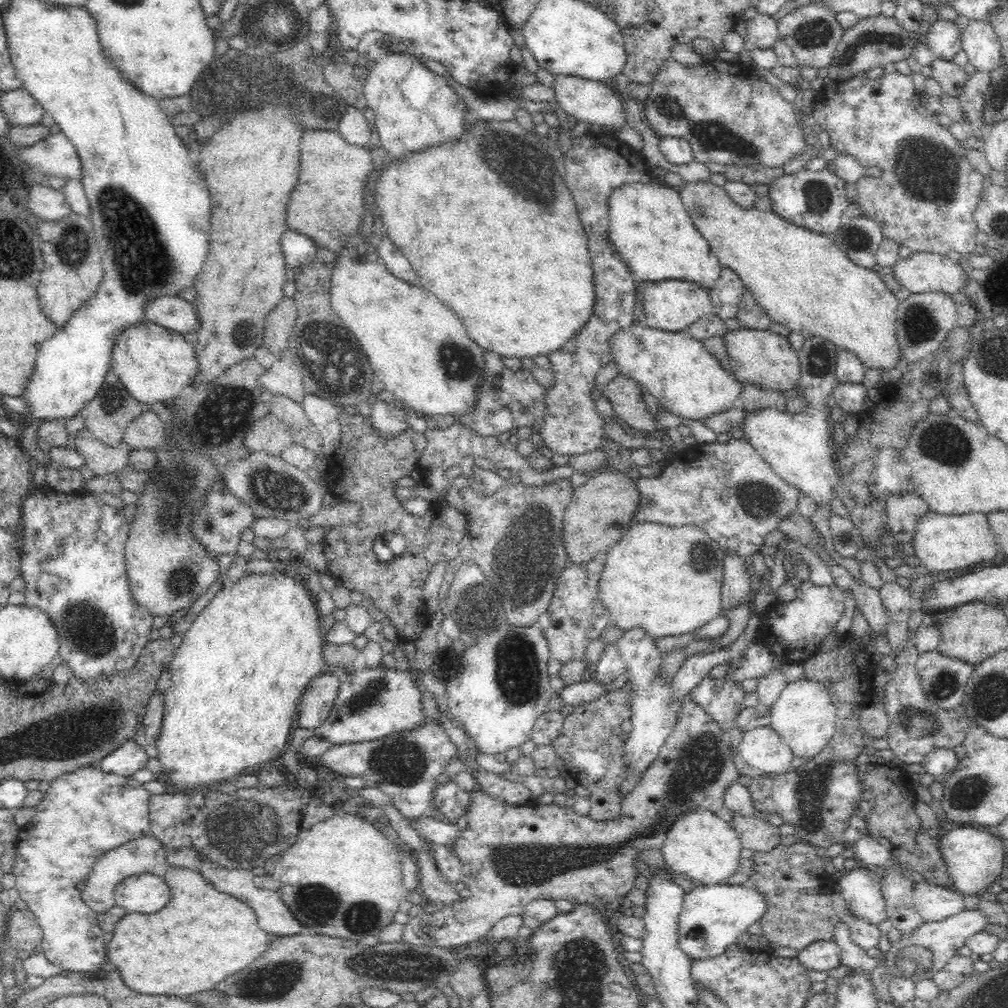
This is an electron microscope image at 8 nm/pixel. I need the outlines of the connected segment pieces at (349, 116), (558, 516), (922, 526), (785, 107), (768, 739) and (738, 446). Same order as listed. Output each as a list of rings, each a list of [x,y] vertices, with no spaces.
[[[348,105],[341,112],[337,122],[337,131],[348,144],[368,148],[369,128],[367,119],[363,111],[353,105]]]
[[[558,478],[536,486],[505,481],[494,494],[486,496],[474,492],[470,485],[458,490],[464,502],[467,536],[472,540],[471,560],[498,592],[507,622],[518,626],[532,625],[542,613],[547,612],[561,573],[570,563],[563,541],[563,526],[575,490],[572,482],[569,478]]]
[[[928,511],[914,525],[911,538],[913,555],[933,574],[978,564],[996,556],[995,534],[982,513],[944,515]]]
[[[670,58],[650,84],[650,92],[641,103],[646,123],[657,136],[685,138],[692,147],[694,160],[701,163],[780,166],[790,158],[796,158],[806,145],[796,115],[798,108],[782,98],[778,88],[759,76],[753,65],[734,58],[717,58],[696,65],[684,65]]]
[[[770,726],[743,731],[737,750],[748,766],[765,775],[786,774],[793,759],[791,748]]]
[[[742,438],[725,444],[696,444],[690,448],[690,460],[674,460],[662,470],[653,470],[636,480],[640,505],[635,521],[657,522],[668,526],[696,525],[725,552],[751,556],[763,544],[764,537],[776,529],[776,523],[786,514],[797,511],[799,489],[782,480],[766,461]]]

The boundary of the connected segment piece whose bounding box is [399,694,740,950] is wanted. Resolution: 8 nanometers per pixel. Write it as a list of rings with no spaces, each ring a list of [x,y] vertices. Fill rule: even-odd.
[[[690,694],[684,696],[680,700],[680,706],[676,713],[675,725],[672,727],[670,734],[666,737],[664,744],[660,747],[656,760],[652,762],[652,766],[648,768],[644,777],[634,786],[631,792],[628,792],[621,801],[621,813],[617,819],[604,822],[594,822],[588,815],[578,815],[572,808],[564,806],[560,799],[552,802],[551,804],[543,804],[539,801],[532,801],[531,803],[524,803],[523,805],[506,804],[505,802],[498,802],[491,796],[486,794],[483,790],[472,791],[470,794],[470,804],[467,809],[467,826],[466,829],[461,832],[461,836],[451,846],[455,852],[457,858],[465,865],[467,875],[470,877],[470,882],[467,888],[470,890],[471,896],[463,900],[461,904],[454,907],[445,907],[438,909],[436,912],[425,913],[422,912],[415,918],[410,918],[407,924],[404,924],[404,931],[399,942],[406,946],[433,946],[437,949],[450,949],[456,950],[463,948],[464,946],[476,945],[479,942],[487,940],[488,932],[502,919],[512,914],[525,914],[526,906],[532,902],[532,900],[549,899],[552,901],[566,900],[575,906],[578,905],[592,905],[596,907],[604,906],[613,901],[615,898],[625,896],[630,892],[634,885],[633,878],[636,876],[636,869],[634,869],[635,861],[640,857],[640,851],[660,849],[662,842],[664,842],[664,836],[666,830],[668,830],[669,823],[672,819],[681,811],[692,807],[704,807],[715,812],[723,806],[723,794],[724,789],[731,783],[739,778],[739,772],[737,771],[734,758],[732,758],[732,750],[730,749],[730,735],[724,731],[722,727],[714,720],[706,709],[698,705]],[[584,884],[588,884],[594,889],[594,894],[588,894],[583,890]]]

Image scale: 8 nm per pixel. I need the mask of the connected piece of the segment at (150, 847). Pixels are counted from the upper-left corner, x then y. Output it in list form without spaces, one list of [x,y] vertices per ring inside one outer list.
[[[150,834],[143,838],[126,842],[122,846],[108,850],[106,854],[98,858],[89,877],[86,880],[84,890],[81,892],[83,902],[94,912],[106,912],[114,903],[114,888],[122,880],[133,875],[152,874],[156,877],[164,877],[169,870],[169,850],[154,835]]]

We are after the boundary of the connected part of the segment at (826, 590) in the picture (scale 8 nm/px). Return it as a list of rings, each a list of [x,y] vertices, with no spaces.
[[[806,580],[796,590],[795,598],[786,603],[777,601],[771,608],[763,614],[758,614],[761,620],[757,639],[760,642],[766,642],[769,648],[778,660],[782,663],[794,662],[803,663],[807,658],[820,652],[822,641],[836,627],[838,620],[842,620],[846,612],[846,596],[841,588],[836,585],[816,586],[812,581]]]

